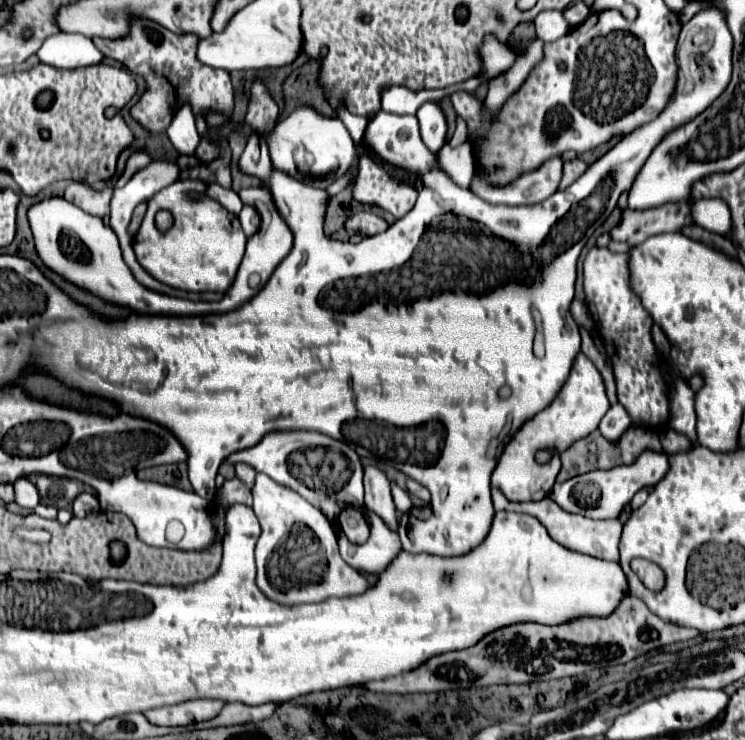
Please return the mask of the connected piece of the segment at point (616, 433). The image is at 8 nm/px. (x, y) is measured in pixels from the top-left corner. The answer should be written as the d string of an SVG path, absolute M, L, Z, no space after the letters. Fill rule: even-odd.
M618 403L610 405L608 413L606 413L606 415L602 417L602 421L600 421L600 431L602 431L604 437L606 437L608 441L612 441L612 443L616 443L628 427L630 427L630 417L628 417L628 413L622 409L622 405L618 405Z

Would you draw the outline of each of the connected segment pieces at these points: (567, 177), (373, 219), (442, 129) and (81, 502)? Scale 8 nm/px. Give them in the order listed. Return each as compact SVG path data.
M574 159L574 161L568 161L564 163L564 171L562 171L562 181L558 185L558 191L564 191L566 187L570 187L584 171L586 171L586 163L580 161L580 159Z
M360 211L356 215L352 215L348 221L346 221L346 227L352 229L352 231L358 231L362 235L376 235L376 233L382 233L388 225L382 217L374 215L374 213L366 213L366 211Z
M426 101L418 109L416 117L420 121L422 141L428 145L428 149L432 153L438 153L444 147L446 133L448 133L448 123L446 123L444 111L440 109L440 105L436 101Z
M83 492L74 499L74 517L86 517L88 513L98 511L98 498L95 494Z

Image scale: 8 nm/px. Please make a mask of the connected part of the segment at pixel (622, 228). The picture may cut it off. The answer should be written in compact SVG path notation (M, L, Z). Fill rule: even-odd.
M666 205L666 207L658 207L652 211L624 211L622 213L622 221L618 227L612 229L612 239L616 241L626 241L630 245L640 245L644 243L648 237L662 233L662 231L680 231L684 225L690 225L690 211L686 205Z

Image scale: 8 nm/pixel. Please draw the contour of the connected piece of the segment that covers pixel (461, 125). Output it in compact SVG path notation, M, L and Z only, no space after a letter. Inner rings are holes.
M458 117L458 123L456 123L456 131L454 131L454 137L448 141L452 147L458 147L462 143L468 141L468 125L462 117Z

